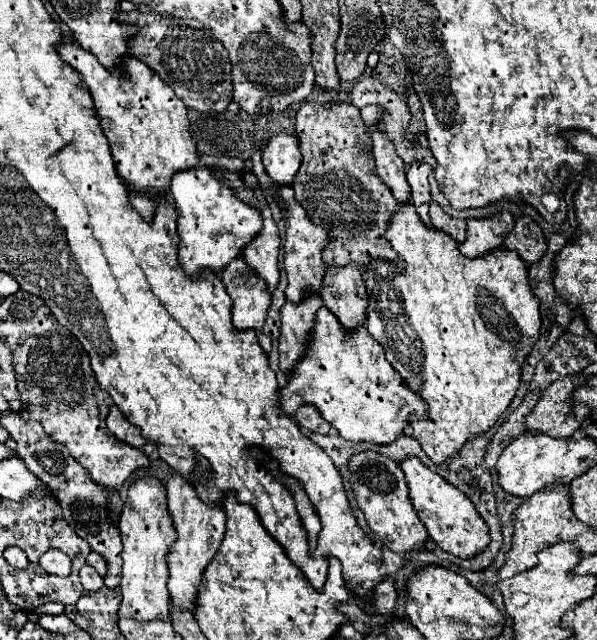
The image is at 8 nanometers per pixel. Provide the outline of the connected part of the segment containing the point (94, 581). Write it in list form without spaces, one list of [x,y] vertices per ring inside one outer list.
[[[84,565],[80,569],[80,581],[82,581],[82,587],[92,591],[92,589],[100,589],[104,585],[104,579],[96,573],[96,569],[92,565]]]

